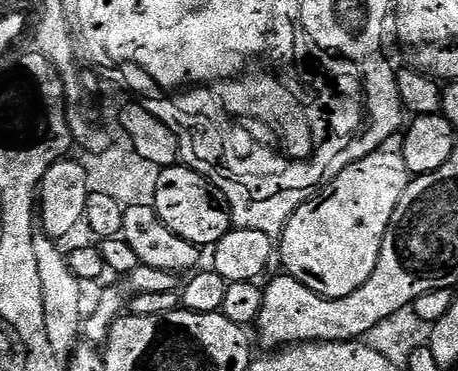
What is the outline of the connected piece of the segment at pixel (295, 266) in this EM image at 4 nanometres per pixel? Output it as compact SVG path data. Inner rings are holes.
M396 136L385 140L385 144L381 144L373 152L369 152L369 156L365 156L361 160L349 163L344 170L338 171L330 179L327 185L318 191L314 196L308 197L297 208L297 212L293 212L293 216L288 220L287 227L283 230L283 237L277 242L277 258L283 261L282 269L290 274L292 278L296 278L301 284L305 284L305 288L309 288L313 292L317 292L323 298L340 298L341 296L349 296L349 292L357 292L357 288L361 288L361 284L365 284L365 280L369 280L369 276L373 276L373 272L377 268L377 260L381 256L381 244L383 237L388 228L391 227L393 220L393 212L397 208L397 204L401 200L401 196L405 192L407 183L411 181L413 175L407 170L405 164L405 156L403 155L402 137Z

